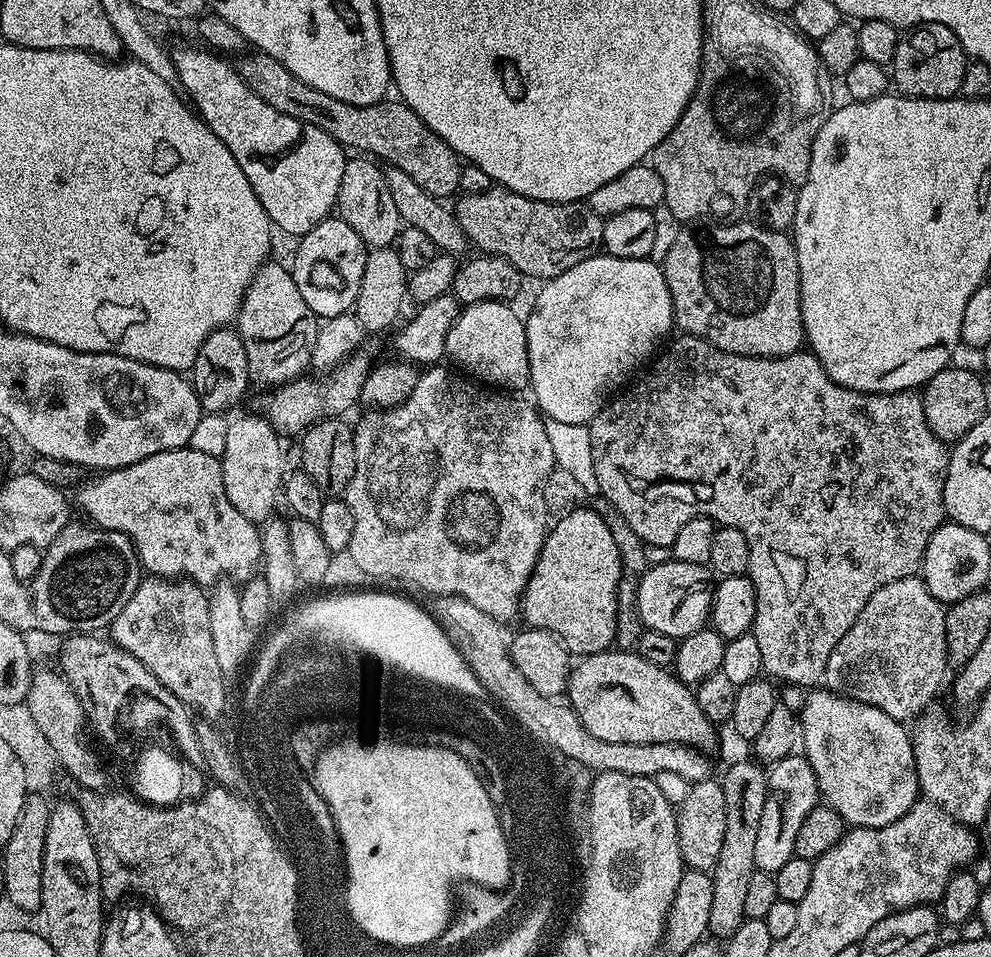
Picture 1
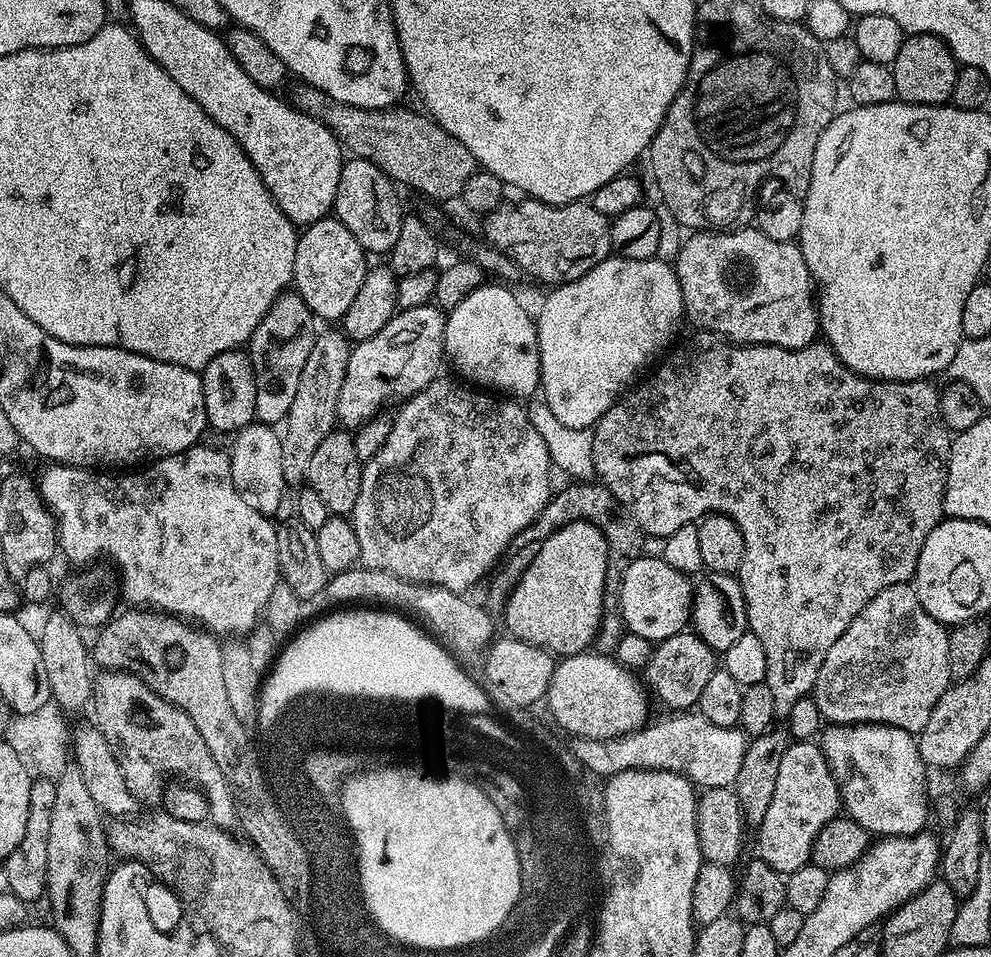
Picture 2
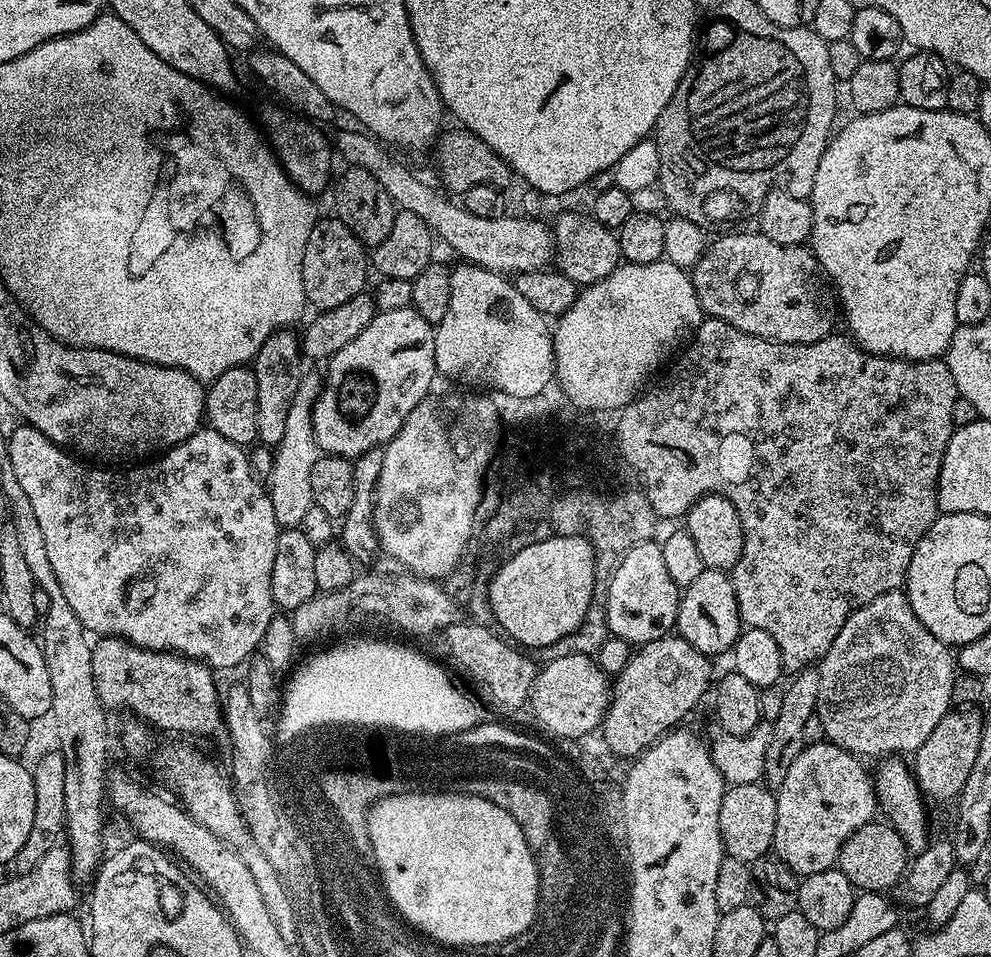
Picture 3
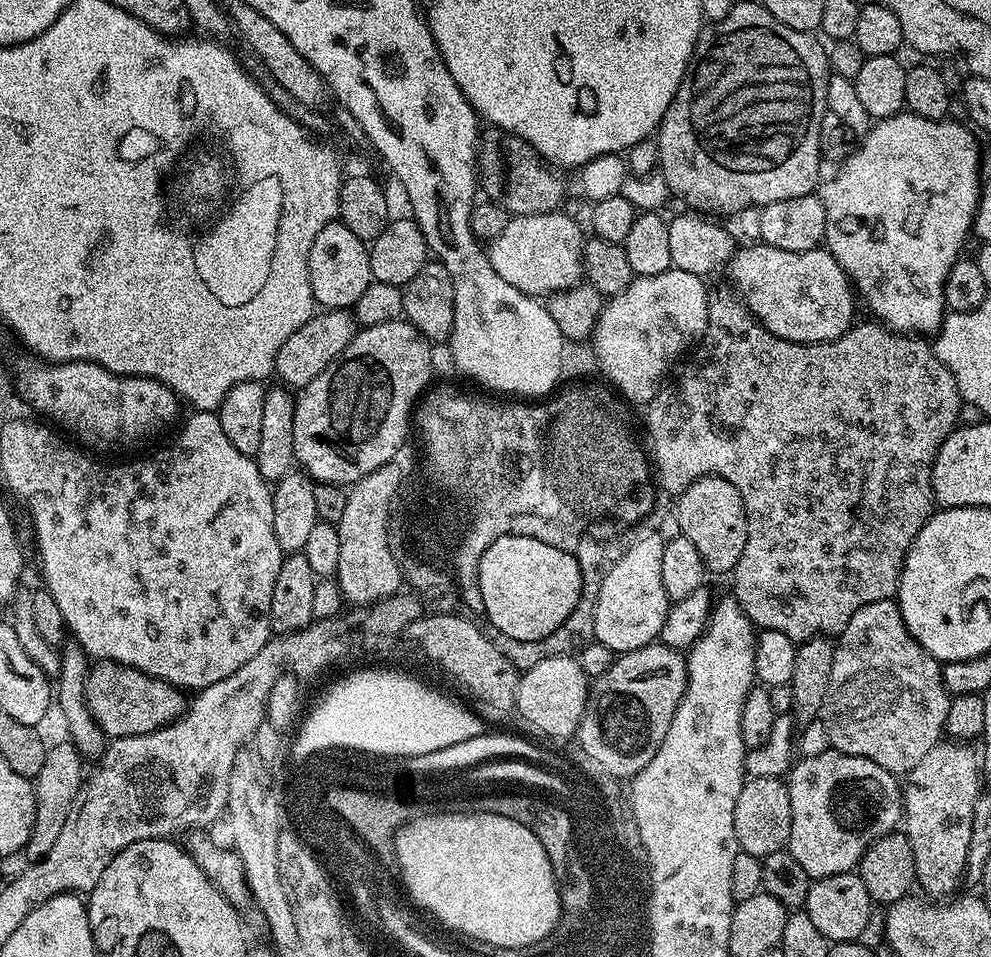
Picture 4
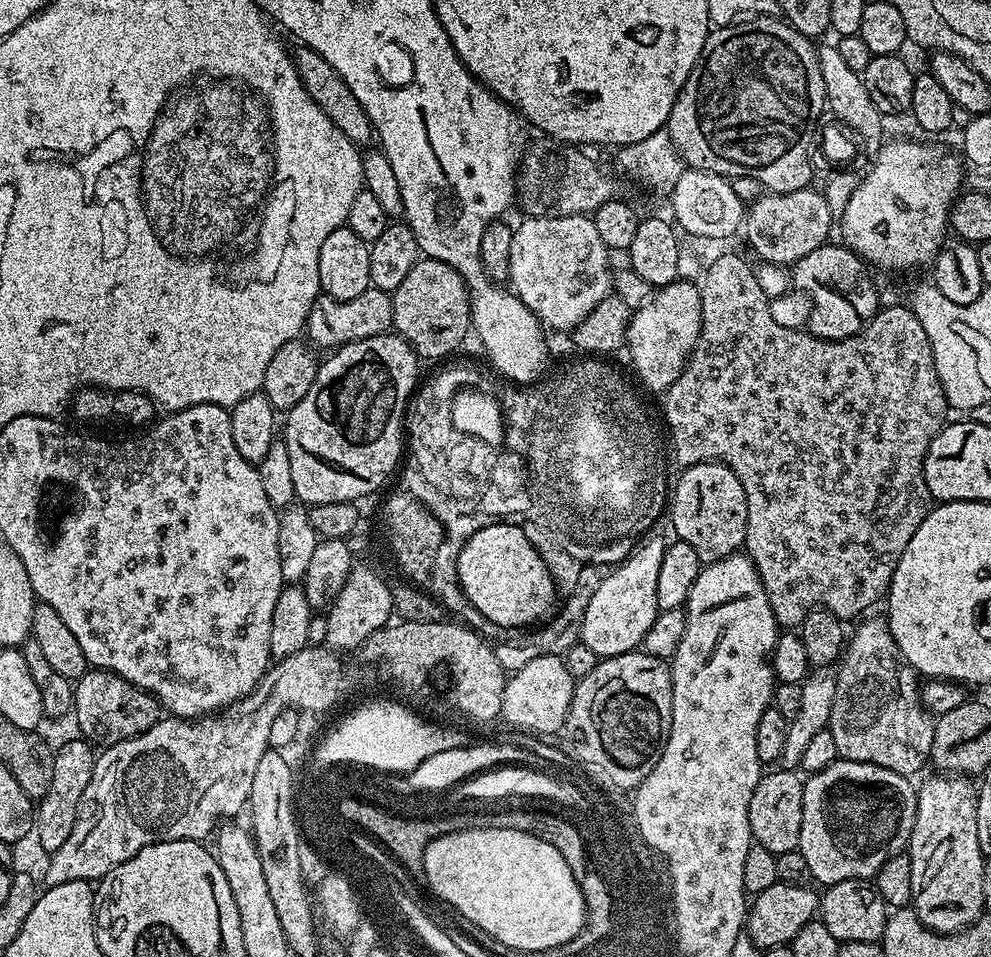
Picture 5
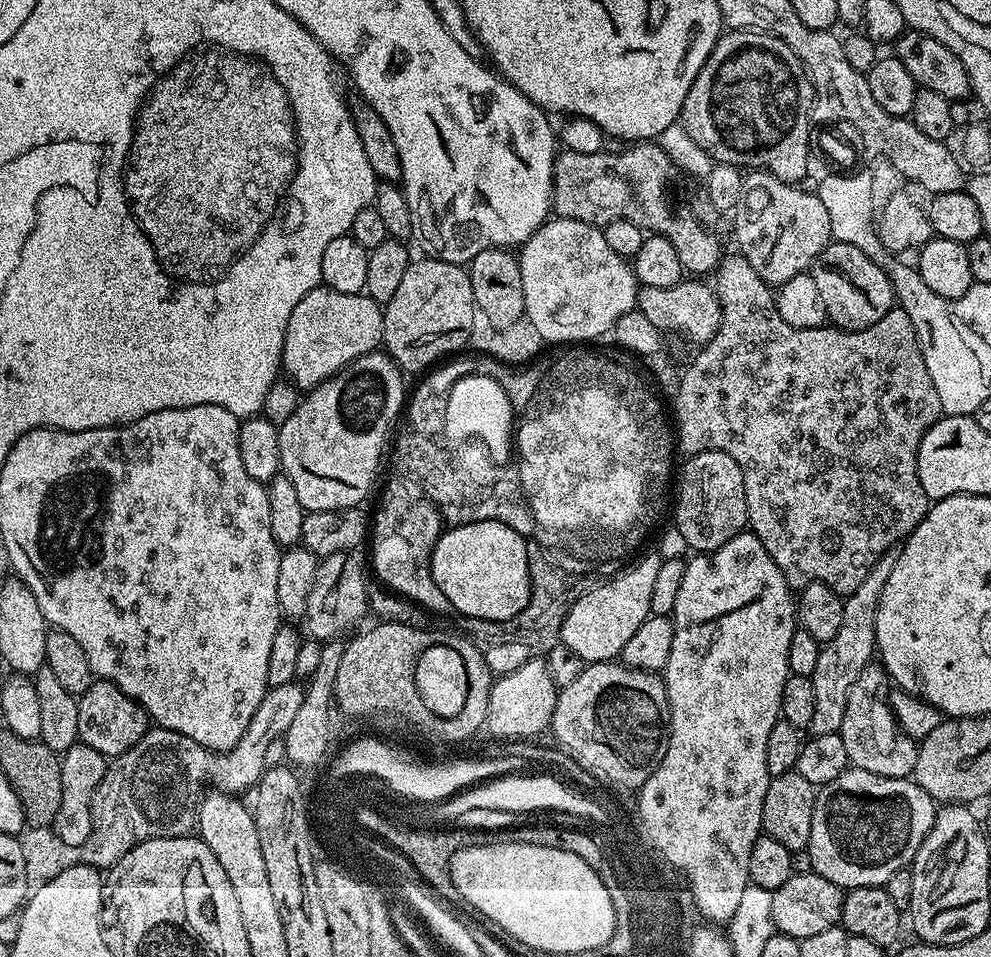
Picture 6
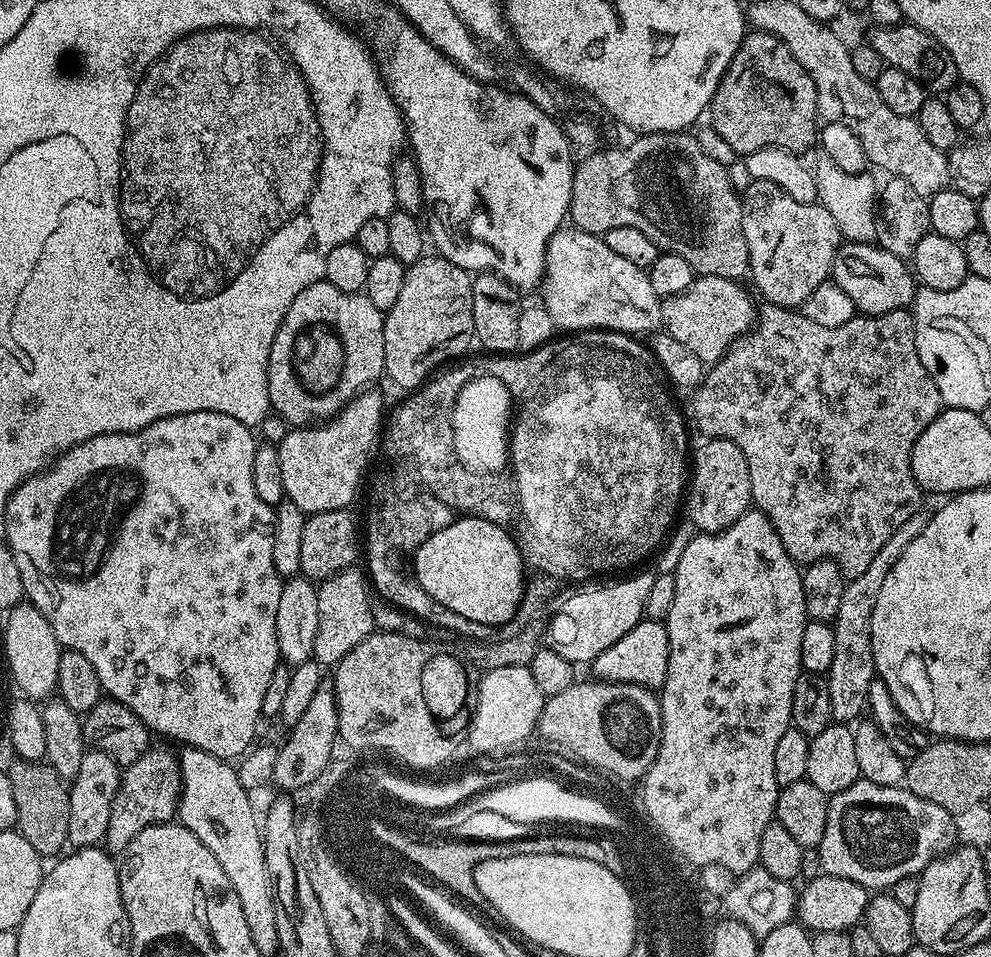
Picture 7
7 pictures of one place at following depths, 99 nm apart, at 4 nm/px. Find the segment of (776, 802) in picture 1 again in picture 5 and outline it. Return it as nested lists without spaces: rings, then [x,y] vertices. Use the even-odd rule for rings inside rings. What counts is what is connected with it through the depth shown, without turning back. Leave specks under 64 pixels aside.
[[[839,758],[826,766],[826,770],[813,772],[804,780],[799,851],[806,858],[811,879],[817,885],[827,886],[847,880],[871,881],[891,856],[899,856],[907,849],[914,830],[918,791],[917,785],[912,783],[909,777],[894,774],[894,770],[886,770],[870,762]]]

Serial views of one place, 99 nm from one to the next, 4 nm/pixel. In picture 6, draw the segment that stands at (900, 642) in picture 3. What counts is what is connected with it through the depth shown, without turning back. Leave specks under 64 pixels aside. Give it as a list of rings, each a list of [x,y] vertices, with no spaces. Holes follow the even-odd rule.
[[[873,662],[864,668],[854,686],[850,686],[839,733],[851,767],[870,770],[870,774],[882,774],[886,778],[908,778],[918,762],[918,744],[900,729],[892,705],[886,699],[889,692],[886,673],[879,663]]]

